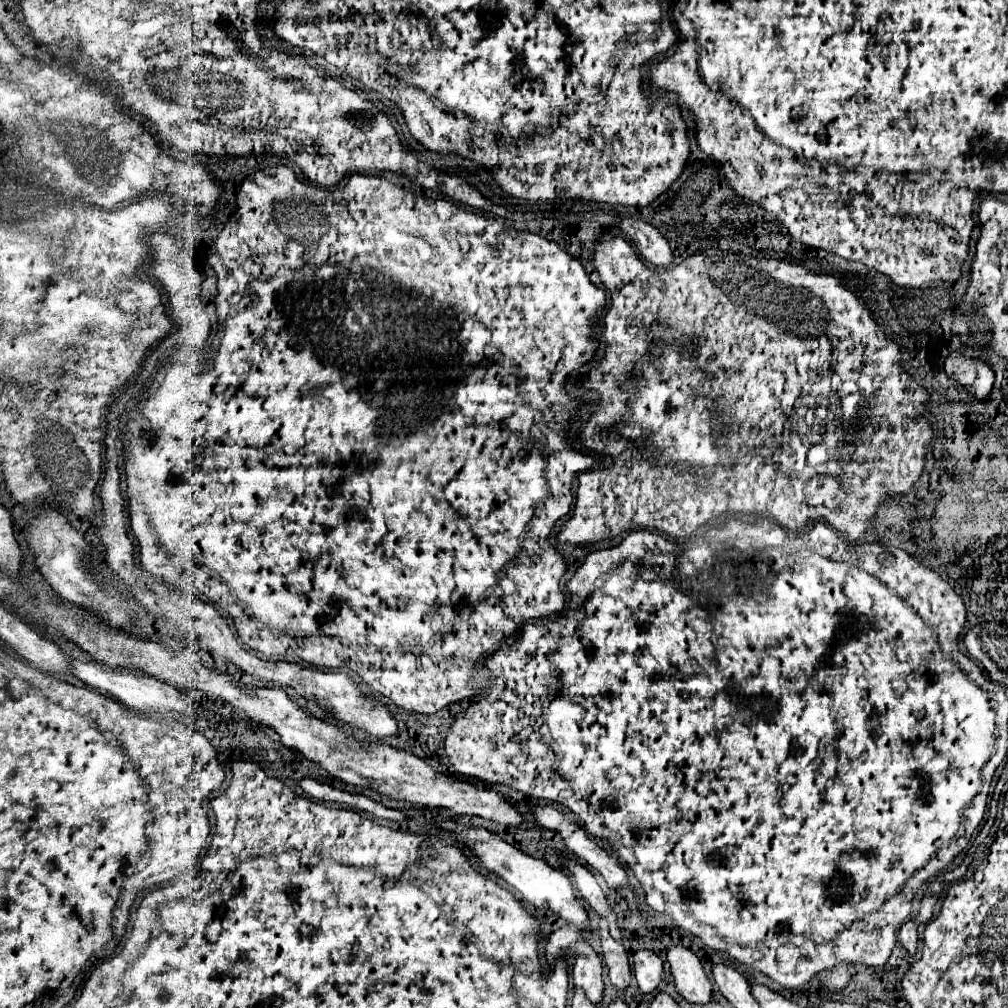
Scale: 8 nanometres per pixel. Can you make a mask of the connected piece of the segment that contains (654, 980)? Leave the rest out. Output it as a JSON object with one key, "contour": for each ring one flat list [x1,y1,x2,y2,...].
{"contour":[[636,951,634,953,634,977,642,993,654,993,662,981,664,963,652,951]]}

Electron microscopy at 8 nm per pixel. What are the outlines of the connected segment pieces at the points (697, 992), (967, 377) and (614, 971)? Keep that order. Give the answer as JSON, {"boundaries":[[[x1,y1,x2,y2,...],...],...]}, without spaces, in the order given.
{"boundaries":[[[684,947,668,949,668,963,670,973,676,981,678,993,690,1001,706,1005,712,1001,712,983,708,981,700,959]],[[952,351,946,359,946,375,978,401,986,401,990,397,994,385,994,371,984,361,966,359,958,351]],[[606,941,608,947,606,953,604,953,604,963,608,967,608,977,610,977,610,983,618,989,618,991,624,991,630,981,632,981,632,971,630,971,630,963,628,963,628,953,624,947,620,947,618,943,614,941]]]}

